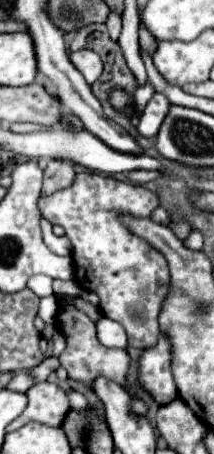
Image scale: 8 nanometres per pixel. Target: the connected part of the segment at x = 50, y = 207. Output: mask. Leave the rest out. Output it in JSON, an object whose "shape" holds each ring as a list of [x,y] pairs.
{"shape":[[[79,173],[71,187],[39,199],[39,209],[51,225],[61,225],[73,245],[75,281],[97,293],[105,317],[121,323],[131,347],[147,349],[157,343],[157,315],[168,294],[169,268],[165,257],[131,235],[117,219],[117,213],[149,217],[157,207],[157,195],[133,183],[121,183],[99,173]]]}

